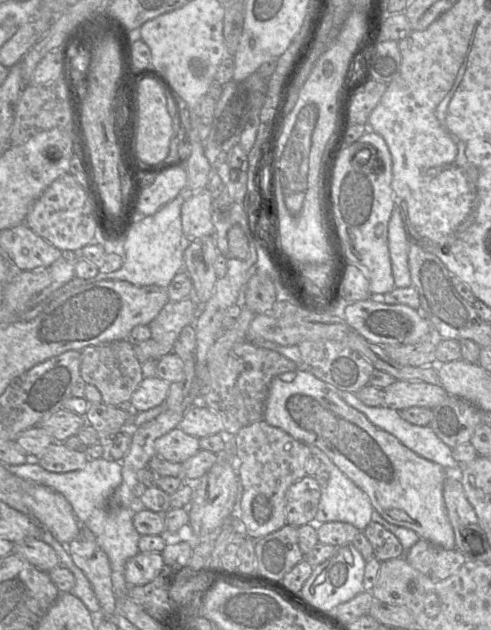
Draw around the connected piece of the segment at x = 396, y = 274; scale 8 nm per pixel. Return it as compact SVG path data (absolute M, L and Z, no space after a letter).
M395 206L388 224L388 247L395 286L406 288L412 285L408 265L410 244L406 237L399 209Z

